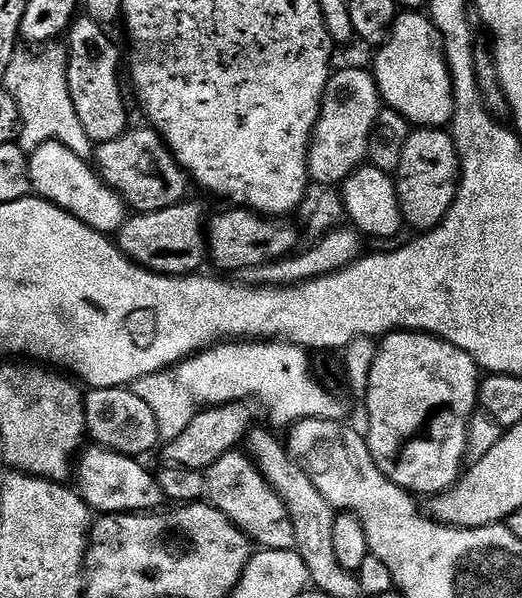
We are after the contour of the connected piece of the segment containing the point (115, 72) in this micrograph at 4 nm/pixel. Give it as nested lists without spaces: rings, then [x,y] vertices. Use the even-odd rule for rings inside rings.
[[[85,16],[74,21],[67,34],[71,94],[83,128],[97,144],[115,140],[131,126],[129,106],[121,91],[121,54],[105,30],[102,23]]]

